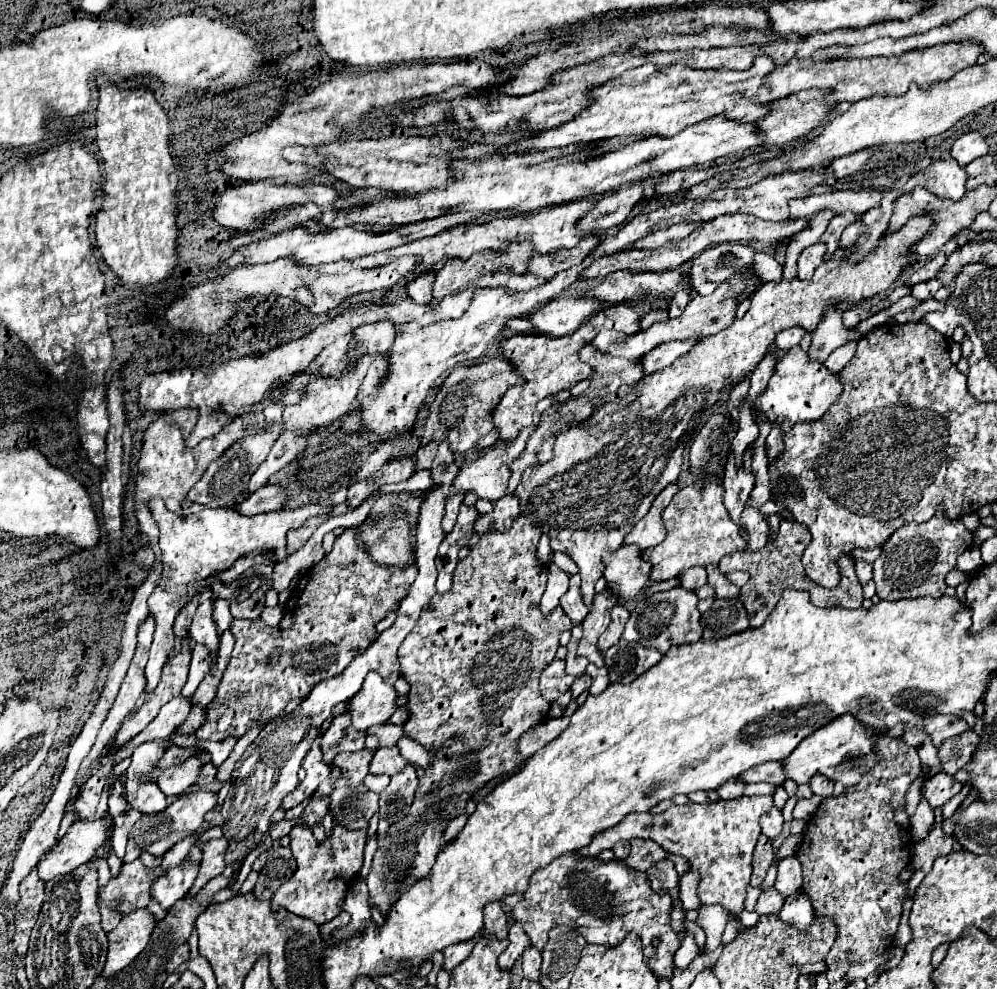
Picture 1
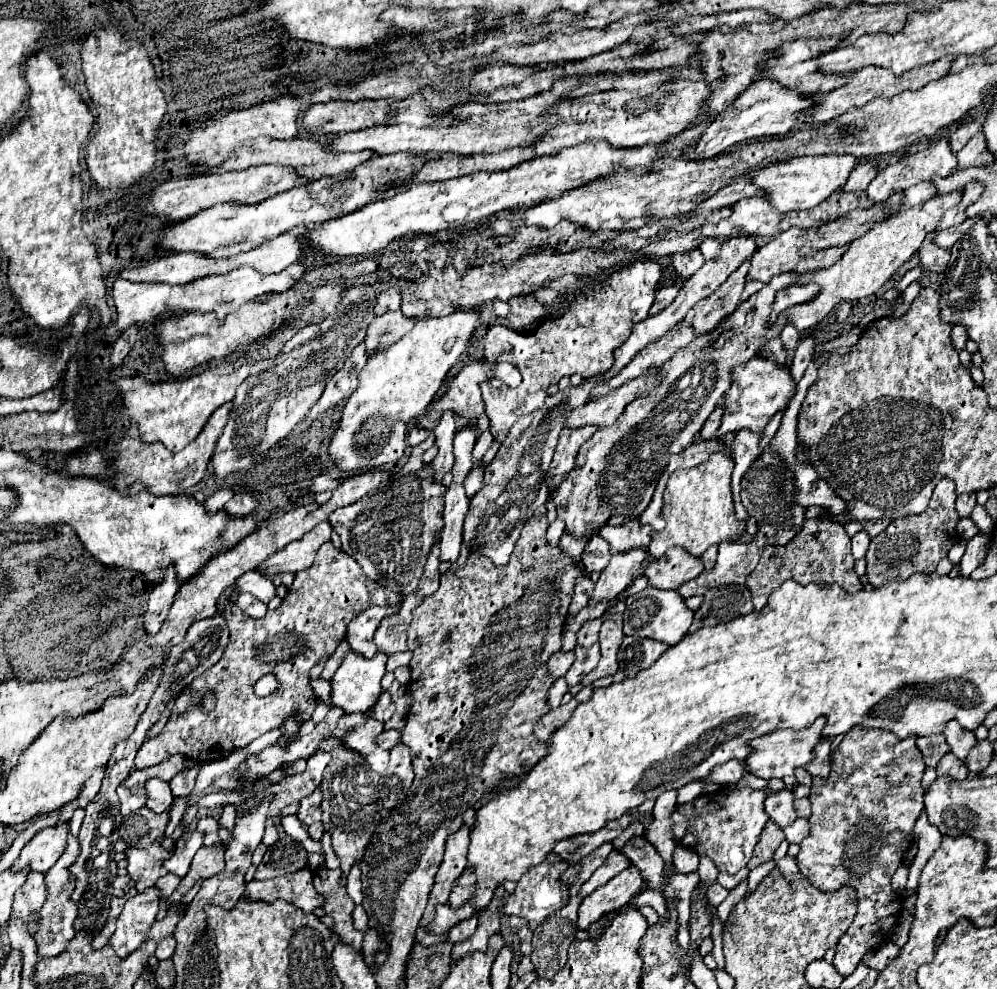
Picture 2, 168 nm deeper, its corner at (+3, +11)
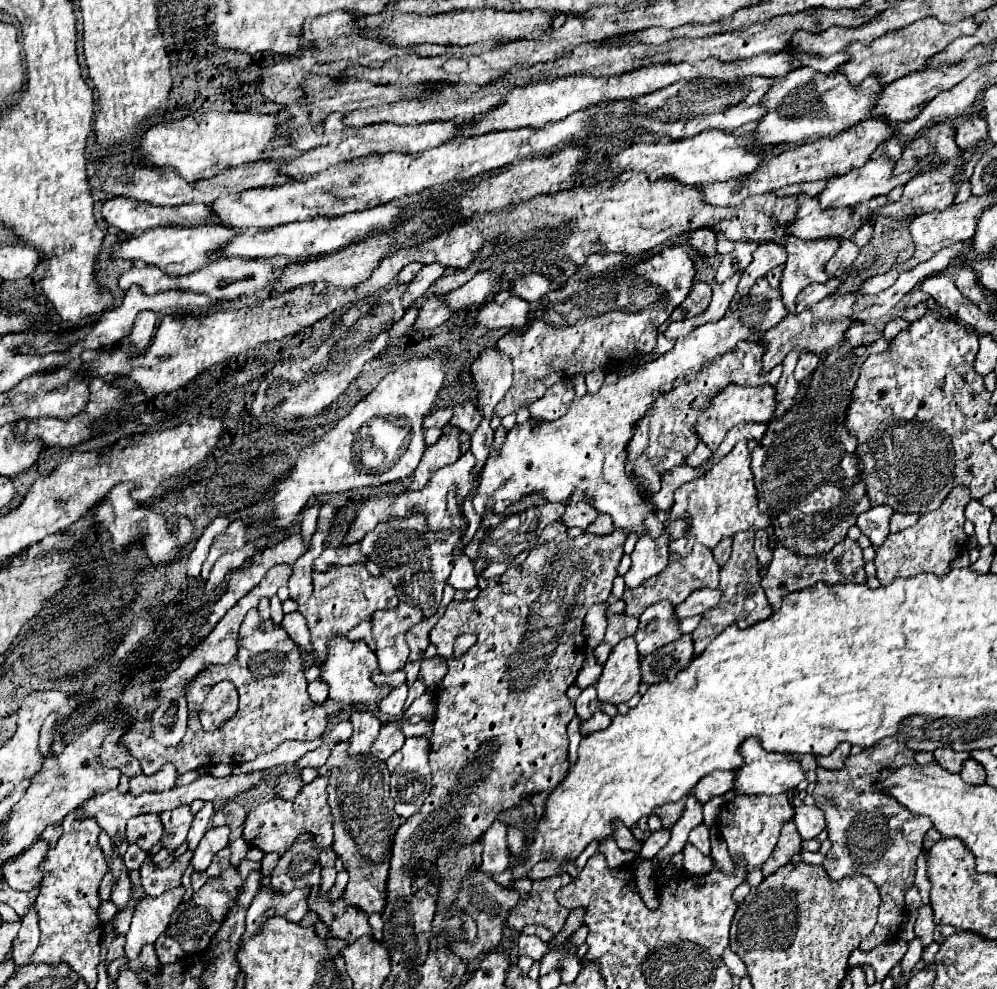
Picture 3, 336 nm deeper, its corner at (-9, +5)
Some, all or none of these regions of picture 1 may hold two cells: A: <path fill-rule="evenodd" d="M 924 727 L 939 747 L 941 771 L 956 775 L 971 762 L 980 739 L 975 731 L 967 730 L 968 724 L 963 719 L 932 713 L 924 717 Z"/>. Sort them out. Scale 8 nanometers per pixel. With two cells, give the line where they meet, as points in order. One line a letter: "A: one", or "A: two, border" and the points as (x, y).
A: two, border (967, 730), (955, 738), (947, 739), (940, 747)

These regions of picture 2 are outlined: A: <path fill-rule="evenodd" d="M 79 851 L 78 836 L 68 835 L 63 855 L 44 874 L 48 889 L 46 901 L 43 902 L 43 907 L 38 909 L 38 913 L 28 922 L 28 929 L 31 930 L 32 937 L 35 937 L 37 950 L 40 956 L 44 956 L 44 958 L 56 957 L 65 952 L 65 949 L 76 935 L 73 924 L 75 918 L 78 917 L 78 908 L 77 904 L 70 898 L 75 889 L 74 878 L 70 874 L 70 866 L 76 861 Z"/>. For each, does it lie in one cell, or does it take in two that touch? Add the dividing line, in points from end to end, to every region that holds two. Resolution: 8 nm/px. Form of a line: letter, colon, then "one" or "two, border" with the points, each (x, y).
A: one

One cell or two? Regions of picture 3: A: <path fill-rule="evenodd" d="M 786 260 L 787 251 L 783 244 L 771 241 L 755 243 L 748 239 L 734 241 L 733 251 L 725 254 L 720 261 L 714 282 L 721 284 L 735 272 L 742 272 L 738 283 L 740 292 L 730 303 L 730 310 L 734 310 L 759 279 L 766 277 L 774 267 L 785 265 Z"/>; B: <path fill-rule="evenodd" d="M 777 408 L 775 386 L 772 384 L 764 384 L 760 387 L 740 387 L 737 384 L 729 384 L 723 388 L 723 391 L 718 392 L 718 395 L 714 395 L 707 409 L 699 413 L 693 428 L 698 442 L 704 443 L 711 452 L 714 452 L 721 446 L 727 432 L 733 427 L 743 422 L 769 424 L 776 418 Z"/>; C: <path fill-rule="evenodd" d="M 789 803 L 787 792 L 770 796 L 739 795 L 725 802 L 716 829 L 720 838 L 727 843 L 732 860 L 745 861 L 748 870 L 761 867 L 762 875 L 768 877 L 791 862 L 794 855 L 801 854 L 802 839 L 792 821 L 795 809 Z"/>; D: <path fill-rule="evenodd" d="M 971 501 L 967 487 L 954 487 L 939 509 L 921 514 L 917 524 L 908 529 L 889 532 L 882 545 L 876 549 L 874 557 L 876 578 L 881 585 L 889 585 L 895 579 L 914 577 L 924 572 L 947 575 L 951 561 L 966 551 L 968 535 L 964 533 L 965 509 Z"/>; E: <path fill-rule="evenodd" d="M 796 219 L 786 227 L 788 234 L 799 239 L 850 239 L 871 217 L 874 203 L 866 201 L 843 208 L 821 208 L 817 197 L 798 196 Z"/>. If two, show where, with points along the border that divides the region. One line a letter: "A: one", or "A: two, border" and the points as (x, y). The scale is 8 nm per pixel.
A: two, border (760, 243), (752, 252), (751, 260), (742, 272)
B: one
C: two, border (791, 821), (788, 820), (780, 829), (776, 845), (761, 867)
D: one
E: one

